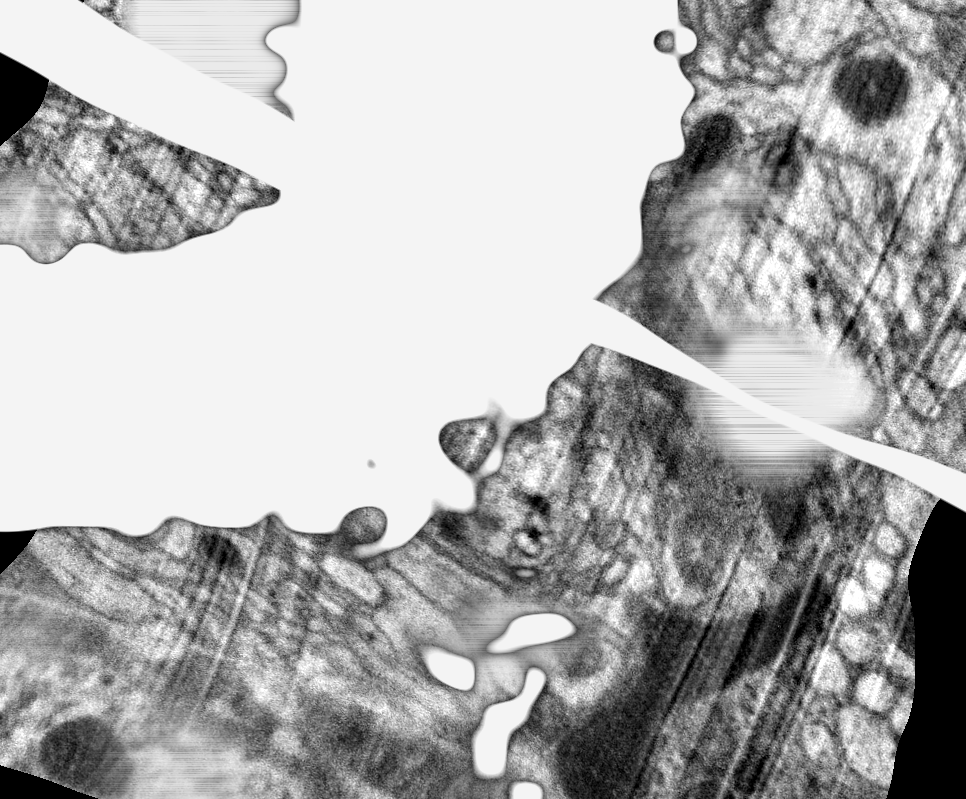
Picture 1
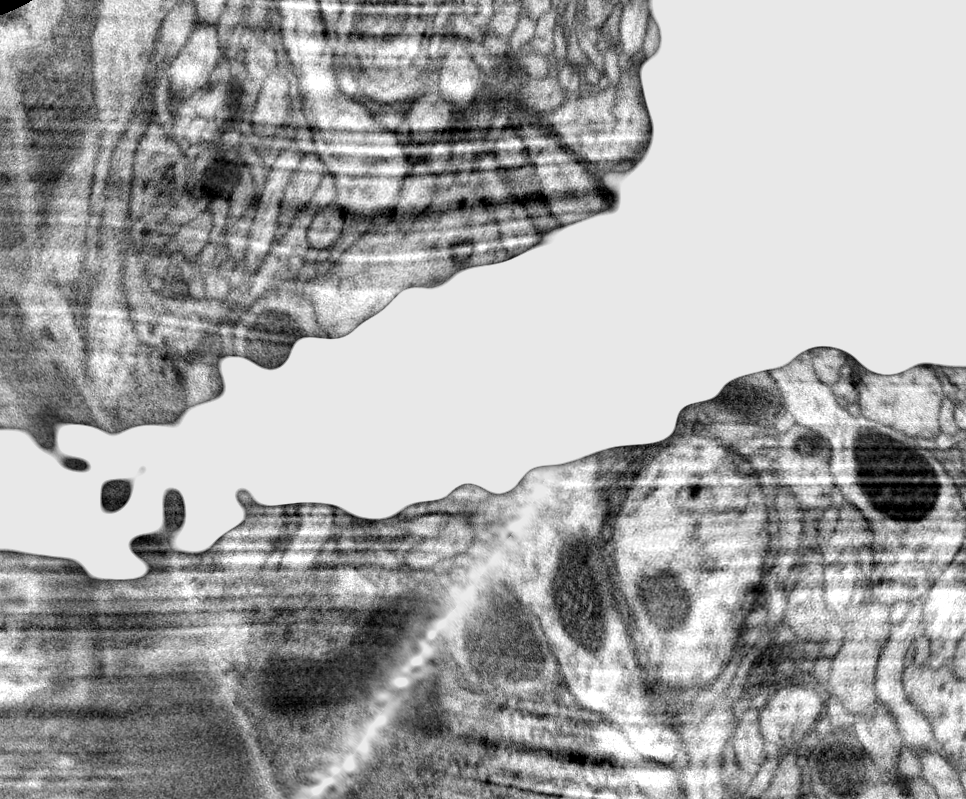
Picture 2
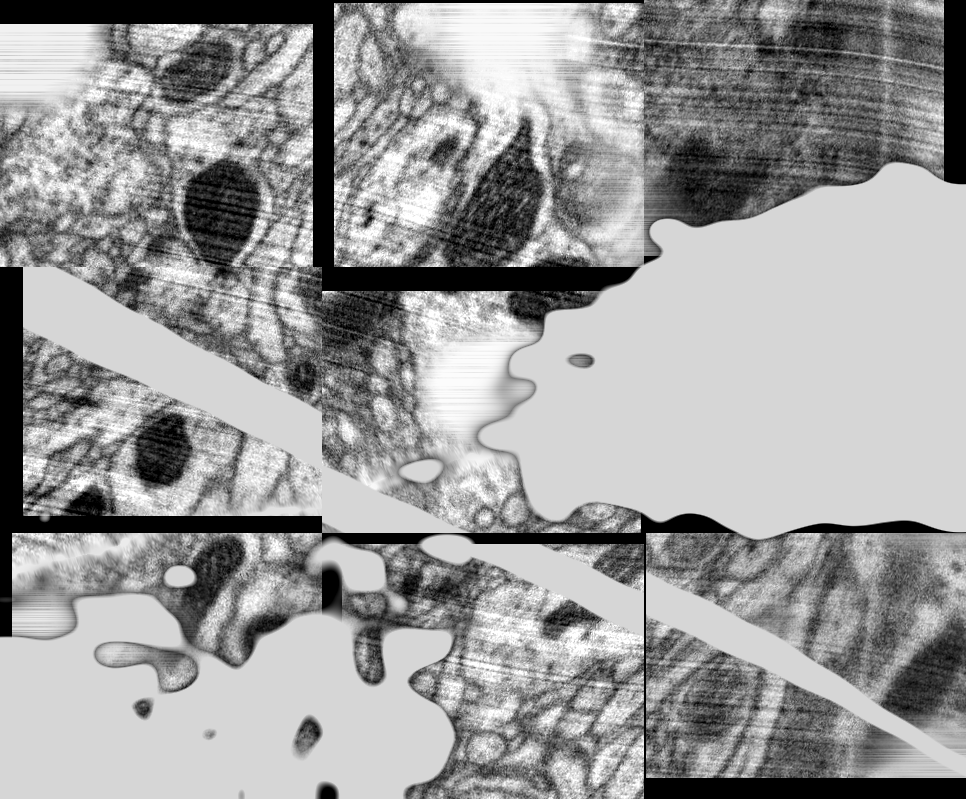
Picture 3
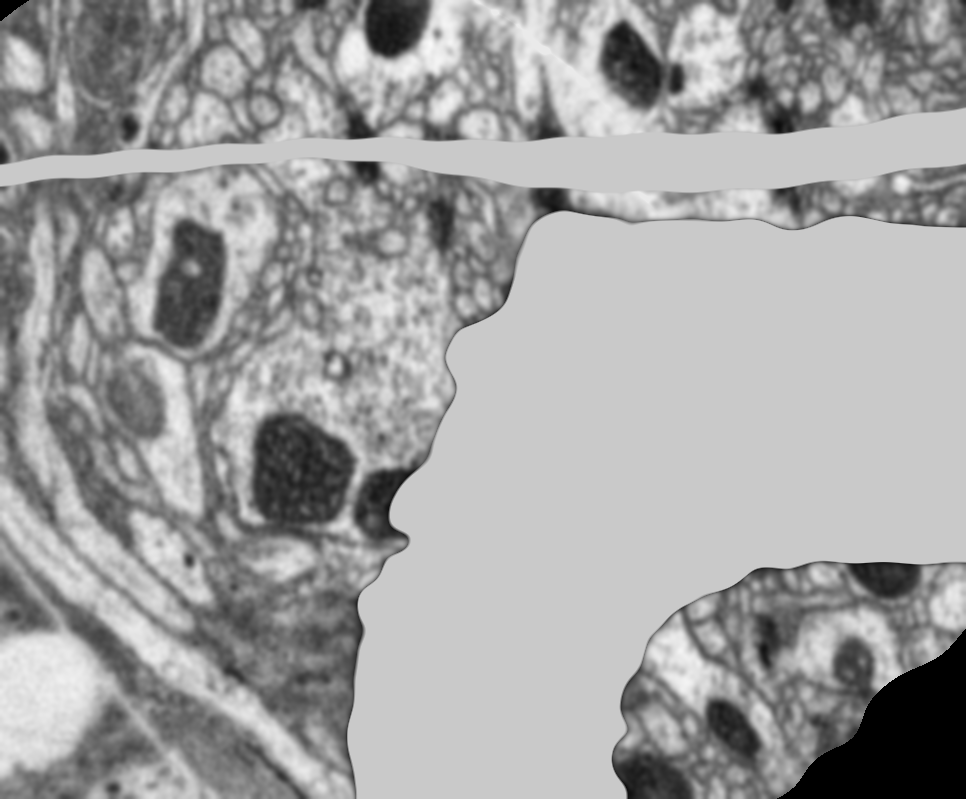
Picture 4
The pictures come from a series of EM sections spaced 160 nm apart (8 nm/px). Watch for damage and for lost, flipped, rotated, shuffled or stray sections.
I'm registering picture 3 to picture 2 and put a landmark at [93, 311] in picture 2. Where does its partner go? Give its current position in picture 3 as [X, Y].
[833, 586]

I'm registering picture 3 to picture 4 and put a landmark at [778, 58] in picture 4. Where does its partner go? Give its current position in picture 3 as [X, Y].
[46, 382]

